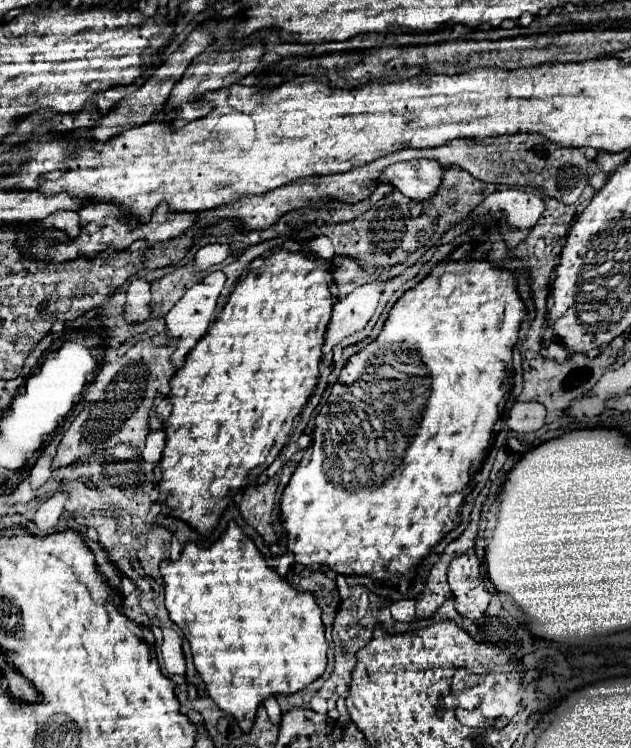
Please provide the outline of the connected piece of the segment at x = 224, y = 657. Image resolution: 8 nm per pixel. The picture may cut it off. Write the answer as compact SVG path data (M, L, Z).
M229 522L225 534L209 548L187 544L177 562L163 562L161 576L165 582L165 608L169 618L183 630L191 644L195 668L201 674L209 696L215 704L231 714L243 732L251 732L257 708L271 696L291 696L323 676L327 666L327 638L321 622L321 608L313 596L297 592L287 580L273 572L255 544L243 530Z

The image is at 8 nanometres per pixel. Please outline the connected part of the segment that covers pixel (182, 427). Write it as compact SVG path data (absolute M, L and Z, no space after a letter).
M279 250L275 254L271 254L271 258L265 260L265 264L259 270L251 270L245 280L237 282L233 294L229 296L229 302L225 304L223 312L219 314L219 318L211 324L211 328L207 330L207 334L197 342L197 346L189 352L185 366L181 370L175 372L175 376L171 378L171 394L169 394L169 402L171 402L171 416L167 420L165 434L165 448L163 448L163 456L159 462L161 468L161 482L159 482L159 490L163 494L165 504L173 510L173 516L187 522L193 530L197 530L201 536L209 536L221 514L225 512L225 508L232 502L233 496L237 492L243 492L249 484L255 484L259 474L271 466L271 462L279 456L279 452L283 450L283 446L287 444L287 436L293 430L293 420L301 414L303 404L307 402L311 390L317 384L317 372L319 372L319 360L323 356L321 346L325 342L325 330L331 318L331 308L333 308L333 282L331 282L331 264L317 264L313 258L301 254L301 252L287 252L287 250Z

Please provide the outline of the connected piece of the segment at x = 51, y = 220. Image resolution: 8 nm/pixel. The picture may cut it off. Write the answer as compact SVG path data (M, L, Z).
M55 212L53 216L47 216L45 220L41 220L37 224L37 228L55 228L55 230L63 230L69 240L77 238L81 232L81 224L79 224L79 214L77 212Z

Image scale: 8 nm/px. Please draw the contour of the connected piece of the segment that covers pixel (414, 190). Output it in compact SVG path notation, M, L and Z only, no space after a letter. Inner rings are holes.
M433 160L399 162L385 168L383 180L393 184L407 198L423 202L437 194L443 180L443 168Z

